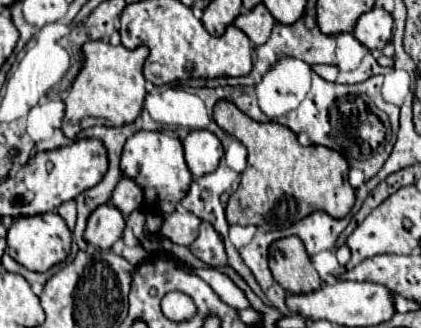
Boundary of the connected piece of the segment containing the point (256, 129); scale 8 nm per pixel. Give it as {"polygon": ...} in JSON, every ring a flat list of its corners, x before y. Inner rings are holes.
{"polygon":[[219,101,213,109,215,123,229,135,237,137,247,149,247,167,241,173,237,191,229,197,225,217,237,225,265,227,267,231,287,229,313,211,325,211,333,219,343,219,355,203,355,191,347,181,349,165,345,157,327,147,303,147,297,135,279,123,257,123,247,119,231,101],[283,197,283,227,281,227]]}

